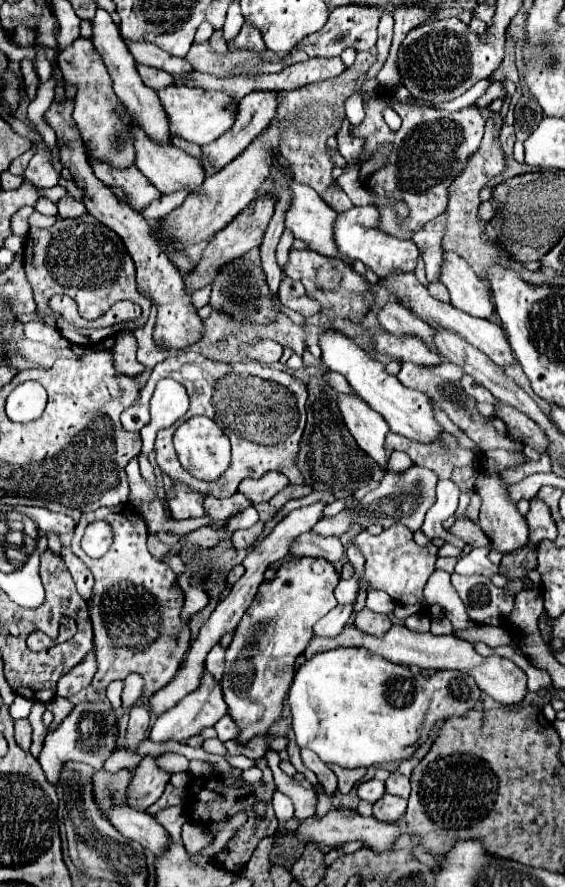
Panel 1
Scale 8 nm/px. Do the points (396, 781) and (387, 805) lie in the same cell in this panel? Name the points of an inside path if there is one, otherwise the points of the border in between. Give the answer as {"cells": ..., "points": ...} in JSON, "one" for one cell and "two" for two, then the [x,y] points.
{"cells":"two","points":[[385,793],[393,794],[394,796],[401,796],[402,798],[407,799]]}

